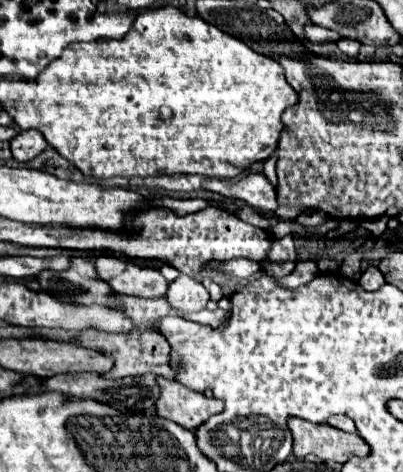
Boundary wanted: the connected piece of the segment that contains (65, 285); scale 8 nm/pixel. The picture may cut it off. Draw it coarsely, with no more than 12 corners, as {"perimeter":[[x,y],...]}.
{"perimeter":[[72,257],[66,271],[40,271],[44,293],[76,305],[106,305],[112,287],[94,263]]}

